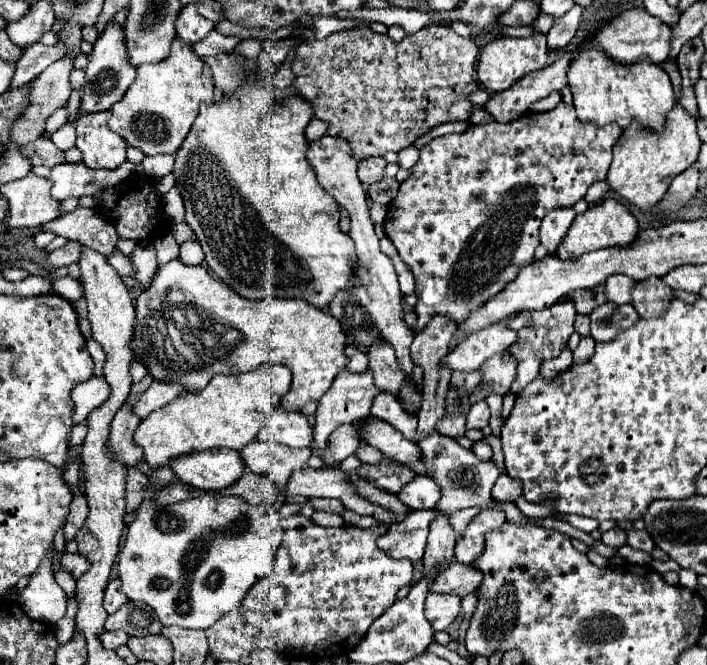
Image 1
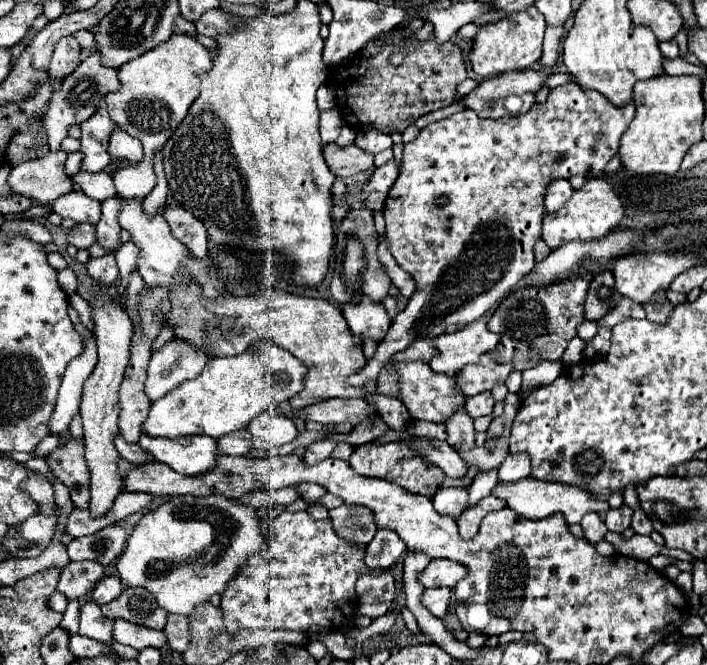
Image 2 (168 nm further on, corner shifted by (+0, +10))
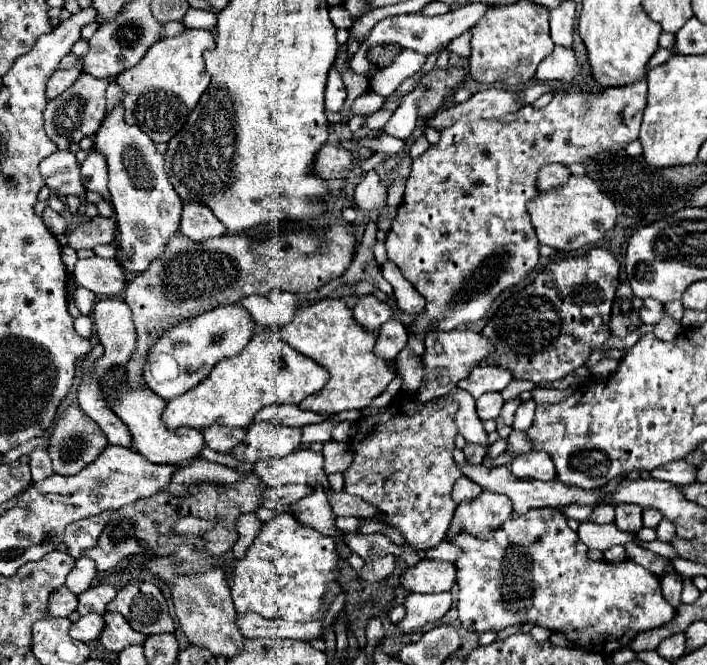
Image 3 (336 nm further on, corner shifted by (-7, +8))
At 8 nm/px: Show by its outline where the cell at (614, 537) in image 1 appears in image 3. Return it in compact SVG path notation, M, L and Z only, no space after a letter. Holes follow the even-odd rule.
M618 505L614 523L620 531L638 533L642 529L642 509L638 505Z

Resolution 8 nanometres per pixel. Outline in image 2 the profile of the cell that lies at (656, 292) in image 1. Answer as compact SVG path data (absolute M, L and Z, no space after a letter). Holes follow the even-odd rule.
M655 293L653 301L649 301L649 305L643 305L647 311L647 319L653 323L661 323L669 317L673 305L667 299L667 293Z

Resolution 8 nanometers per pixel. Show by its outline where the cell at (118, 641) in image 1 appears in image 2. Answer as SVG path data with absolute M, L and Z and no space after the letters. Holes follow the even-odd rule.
M85 603L81 607L81 619L79 619L79 633L83 637L111 643L113 641L113 619L103 617L101 609L95 603Z

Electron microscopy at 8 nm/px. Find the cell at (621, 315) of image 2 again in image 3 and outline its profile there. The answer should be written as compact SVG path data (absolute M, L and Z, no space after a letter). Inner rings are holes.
M644 299L644 305L640 309L640 317L646 325L656 325L664 315L664 305L656 303L656 299Z

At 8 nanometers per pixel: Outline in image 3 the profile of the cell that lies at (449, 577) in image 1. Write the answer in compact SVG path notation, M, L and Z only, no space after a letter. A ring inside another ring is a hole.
M432 559L418 561L414 567L408 567L400 577L400 585L406 591L414 593L450 591L454 581L456 581L456 565Z

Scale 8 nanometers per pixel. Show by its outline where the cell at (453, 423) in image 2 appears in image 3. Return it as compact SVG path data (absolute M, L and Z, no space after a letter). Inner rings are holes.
M468 443L464 447L464 453L466 453L468 463L476 463L476 465L480 465L484 461L484 457L486 457L486 449L482 445L472 445L472 443Z

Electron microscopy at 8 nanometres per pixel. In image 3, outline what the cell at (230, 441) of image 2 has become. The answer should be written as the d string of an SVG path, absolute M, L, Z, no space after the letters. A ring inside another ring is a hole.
M206 427L202 431L204 435L204 443L206 447L220 451L220 453L228 453L230 449L234 449L240 439L244 439L246 429L234 429L234 427Z

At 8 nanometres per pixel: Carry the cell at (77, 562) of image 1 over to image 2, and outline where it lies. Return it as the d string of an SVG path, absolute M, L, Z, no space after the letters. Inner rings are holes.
M109 525L89 537L73 539L67 545L67 553L71 561L99 561L101 565L109 565L113 559L117 559L125 547L125 541L129 537L131 529Z

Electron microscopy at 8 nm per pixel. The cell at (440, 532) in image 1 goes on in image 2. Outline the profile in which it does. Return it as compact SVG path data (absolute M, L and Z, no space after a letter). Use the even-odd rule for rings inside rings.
M445 487L433 495L433 507L445 517L457 519L467 509L467 489L463 487Z

